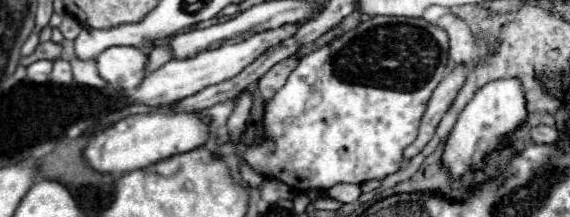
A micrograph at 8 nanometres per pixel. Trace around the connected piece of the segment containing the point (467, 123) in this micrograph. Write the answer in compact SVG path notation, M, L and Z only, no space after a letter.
M501 79L487 83L461 111L451 131L451 137L445 145L443 165L451 169L453 177L463 177L469 169L481 167L485 155L503 147L505 135L515 131L523 121L525 121L525 97L521 83L517 79Z

